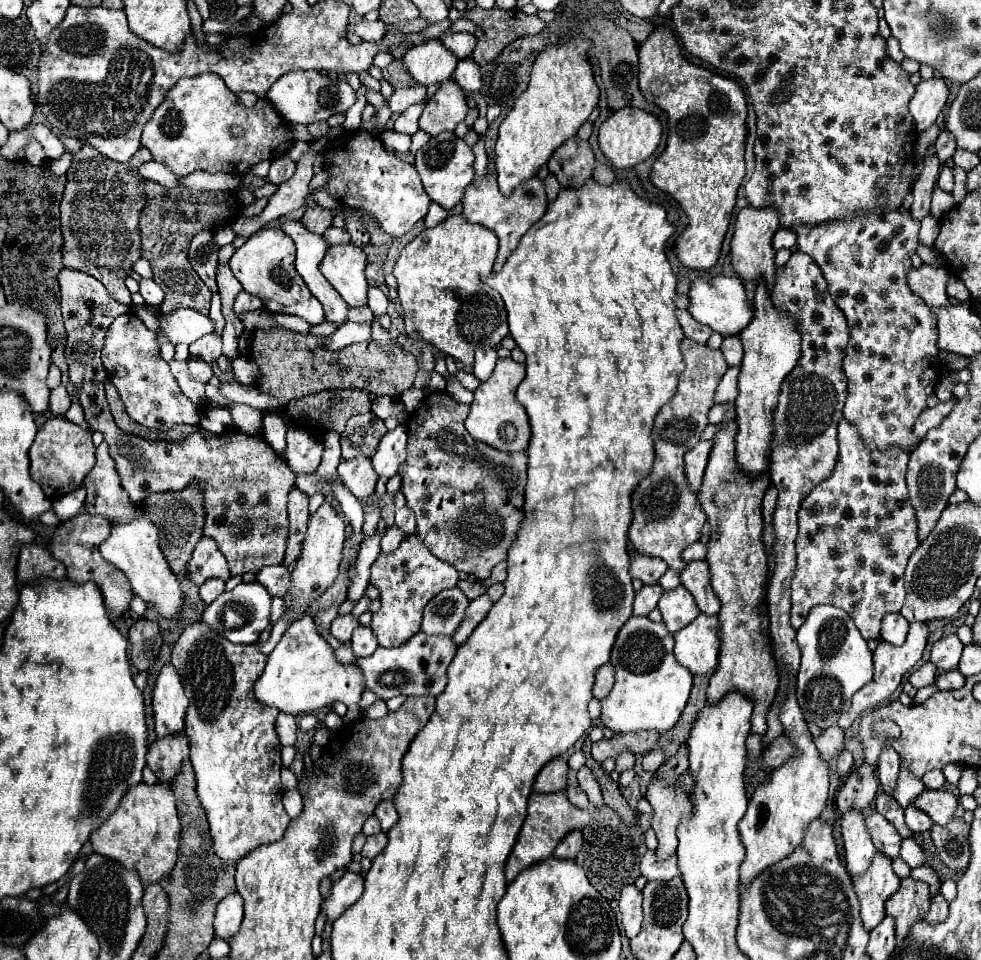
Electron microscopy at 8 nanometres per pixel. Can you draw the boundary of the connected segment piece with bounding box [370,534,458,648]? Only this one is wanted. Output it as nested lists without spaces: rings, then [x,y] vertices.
[[[416,534],[406,536],[400,544],[400,548],[392,554],[380,554],[378,560],[372,564],[372,576],[370,584],[380,590],[380,610],[372,616],[372,630],[378,638],[378,644],[384,648],[400,646],[406,640],[410,640],[416,632],[420,632],[420,620],[422,610],[432,596],[436,596],[444,588],[452,588],[458,582],[458,570],[432,556],[424,544],[420,544],[420,538]]]

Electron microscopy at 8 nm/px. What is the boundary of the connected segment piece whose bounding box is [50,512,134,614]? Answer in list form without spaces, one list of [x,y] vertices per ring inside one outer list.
[[[82,512],[78,516],[74,516],[72,520],[62,522],[54,536],[52,536],[52,544],[50,544],[50,552],[56,560],[64,562],[66,566],[66,576],[68,580],[76,582],[76,584],[84,584],[84,582],[94,582],[104,598],[104,606],[110,614],[122,614],[126,610],[130,610],[130,602],[132,602],[132,588],[128,584],[128,578],[118,572],[116,566],[112,566],[110,562],[106,562],[100,554],[100,544],[104,542],[104,538],[110,536],[112,524],[106,516],[92,516],[88,512]]]

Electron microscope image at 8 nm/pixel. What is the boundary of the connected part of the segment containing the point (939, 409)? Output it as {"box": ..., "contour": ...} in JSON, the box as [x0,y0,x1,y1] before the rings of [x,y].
{"box":[914,398,956,436],"contour":[[[952,398],[952,400],[948,400],[948,402],[942,402],[942,404],[936,404],[934,408],[926,408],[920,416],[918,416],[918,420],[916,420],[916,424],[914,424],[914,432],[918,434],[918,436],[924,436],[930,428],[936,428],[936,424],[940,424],[940,420],[944,418],[944,416],[948,416],[948,412],[952,410],[952,404],[954,404],[956,400]]]}

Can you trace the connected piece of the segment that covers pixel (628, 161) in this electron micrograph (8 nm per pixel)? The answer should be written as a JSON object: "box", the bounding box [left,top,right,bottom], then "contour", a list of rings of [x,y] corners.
{"box":[598,108,662,168],"contour":[[[622,108],[612,112],[600,126],[600,134],[598,134],[598,142],[600,142],[600,150],[602,154],[616,166],[616,168],[630,168],[636,166],[640,162],[644,162],[648,156],[654,154],[654,150],[658,148],[662,138],[662,124],[660,120],[650,114],[644,112],[640,108]]]}

